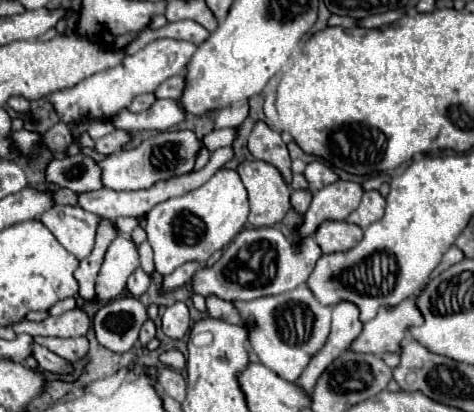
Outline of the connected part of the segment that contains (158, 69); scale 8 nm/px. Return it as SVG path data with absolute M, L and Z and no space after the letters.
M169 38L155 40L147 44L143 50L139 50L137 54L125 56L125 60L119 66L99 72L91 78L85 78L69 90L53 92L49 96L49 102L53 104L59 120L65 124L79 122L79 120L111 120L123 108L127 108L135 96L155 92L161 82L181 74L187 68L189 58L193 56L195 50L197 46L185 40L169 40Z

